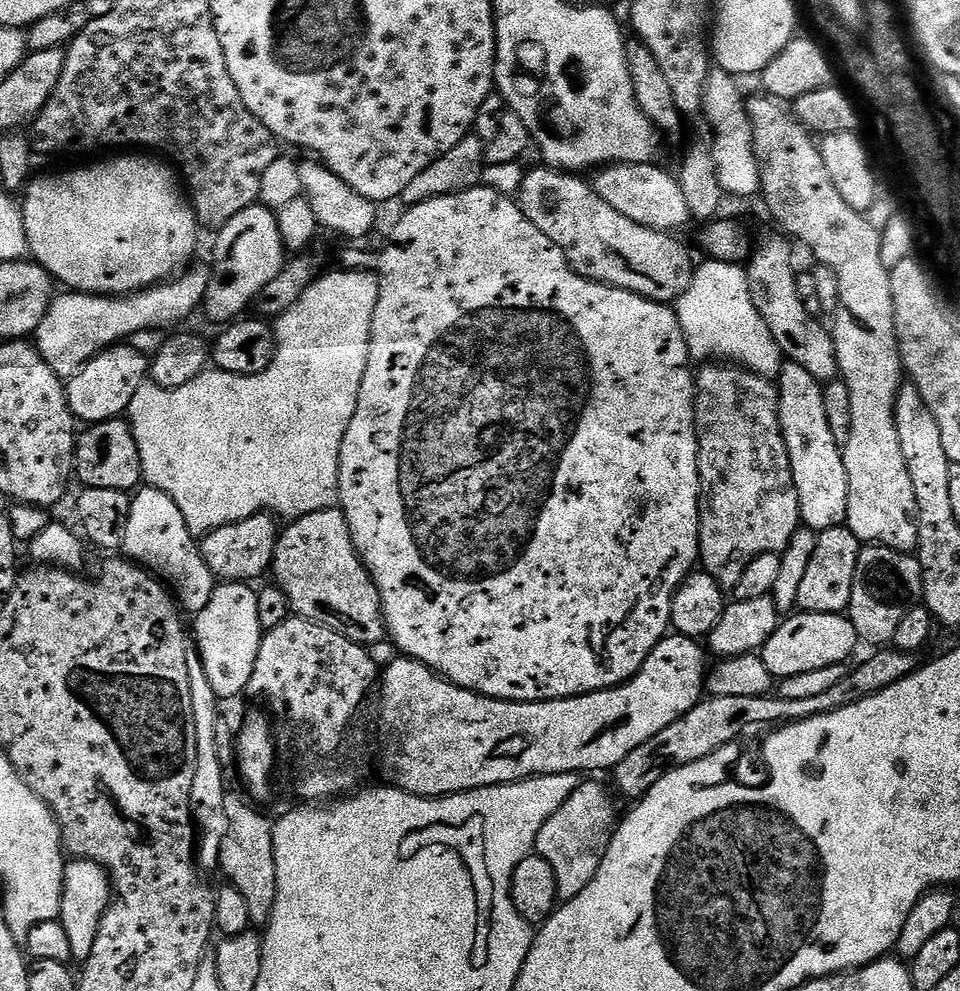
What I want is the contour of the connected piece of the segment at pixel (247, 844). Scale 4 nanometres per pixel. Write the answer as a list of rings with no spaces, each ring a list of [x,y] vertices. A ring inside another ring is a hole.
[[[229,790],[226,794],[226,838],[222,838],[222,854],[219,871],[224,872],[227,883],[246,901],[250,913],[250,925],[257,929],[267,929],[268,919],[272,917],[274,902],[278,894],[278,874],[274,862],[274,838],[271,819],[267,820],[259,812],[251,796],[243,791]]]

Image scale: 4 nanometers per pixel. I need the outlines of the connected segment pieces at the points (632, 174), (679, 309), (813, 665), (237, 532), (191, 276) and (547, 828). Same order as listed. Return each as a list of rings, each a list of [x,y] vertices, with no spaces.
[[[655,163],[647,164],[618,164],[605,167],[591,177],[592,189],[618,210],[618,214],[626,214],[630,222],[638,222],[638,226],[653,228],[659,232],[675,233],[675,228],[680,228],[684,223],[689,223],[686,198],[682,195],[682,186],[675,175],[655,168]]]
[[[710,259],[703,263],[701,268],[699,265],[693,271],[688,289],[674,301],[674,311],[688,343],[689,357],[693,361],[704,360],[700,362],[731,362],[757,372],[759,376],[779,377],[786,357],[778,342],[774,342],[766,322],[762,322],[762,314],[754,310],[747,271],[739,264]]]
[[[797,611],[789,615],[764,643],[762,655],[766,670],[770,670],[772,677],[783,678],[794,674],[807,674],[809,670],[822,670],[822,666],[851,661],[856,644],[858,645],[858,637],[847,615]]]
[[[259,512],[242,522],[218,526],[213,532],[207,532],[199,541],[199,547],[201,556],[215,579],[229,584],[243,584],[256,582],[252,580],[258,579],[263,572],[267,573],[272,567],[272,559],[276,553],[276,523],[278,520],[275,515]]]
[[[191,268],[181,271],[171,282],[161,282],[131,296],[89,296],[74,291],[64,294],[68,296],[57,295],[36,327],[34,347],[40,351],[46,366],[50,366],[61,380],[68,381],[90,358],[114,344],[127,341],[135,332],[176,324],[195,308],[197,311],[204,302],[209,269]]]
[[[588,778],[581,782],[574,794],[570,794],[570,798],[566,798],[566,802],[562,802],[554,814],[550,814],[542,830],[538,830],[535,855],[541,856],[550,864],[550,870],[554,870],[556,895],[564,902],[582,894],[582,890],[590,886],[594,874],[598,874],[598,866],[602,866],[602,858],[606,858],[612,836],[616,833],[617,797],[592,780],[595,779]]]

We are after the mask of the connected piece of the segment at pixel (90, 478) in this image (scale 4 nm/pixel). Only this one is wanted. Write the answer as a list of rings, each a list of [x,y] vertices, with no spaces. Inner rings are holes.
[[[117,418],[114,420],[107,420],[101,424],[93,424],[91,426],[85,427],[83,431],[79,433],[78,439],[76,441],[76,455],[74,457],[74,476],[78,481],[81,480],[81,485],[84,488],[101,488],[102,490],[122,490],[126,493],[131,493],[133,490],[139,489],[142,484],[142,473],[140,470],[140,455],[138,454],[138,444],[132,433],[132,426],[128,423],[127,419]]]

